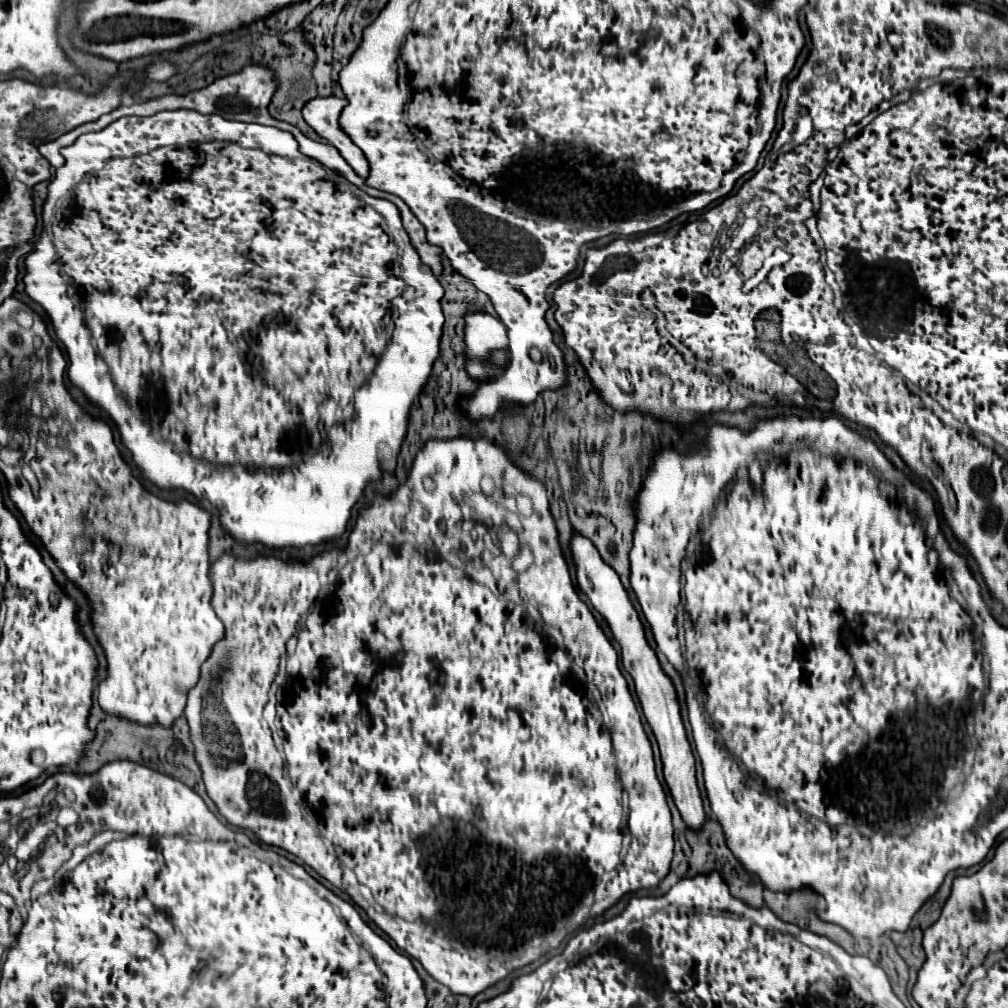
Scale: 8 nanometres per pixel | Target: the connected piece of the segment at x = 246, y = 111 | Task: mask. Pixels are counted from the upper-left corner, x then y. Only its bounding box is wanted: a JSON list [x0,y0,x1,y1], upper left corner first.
[38,65,276,167]

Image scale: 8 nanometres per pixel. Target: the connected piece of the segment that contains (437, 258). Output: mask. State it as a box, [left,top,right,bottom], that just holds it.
[416,241,442,277]

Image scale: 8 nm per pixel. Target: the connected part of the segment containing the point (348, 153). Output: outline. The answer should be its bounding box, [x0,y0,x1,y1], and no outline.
[304,97,368,179]

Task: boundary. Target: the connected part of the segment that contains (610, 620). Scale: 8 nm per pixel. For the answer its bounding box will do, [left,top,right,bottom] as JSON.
[570,531,704,829]

